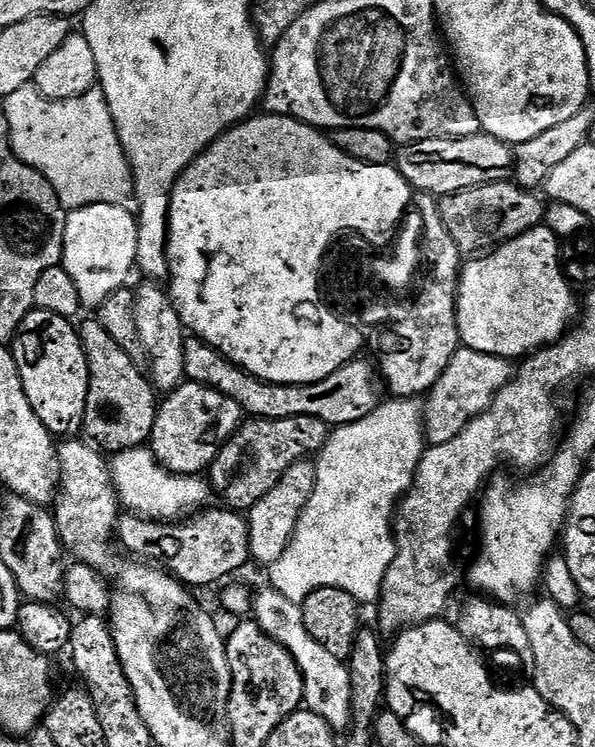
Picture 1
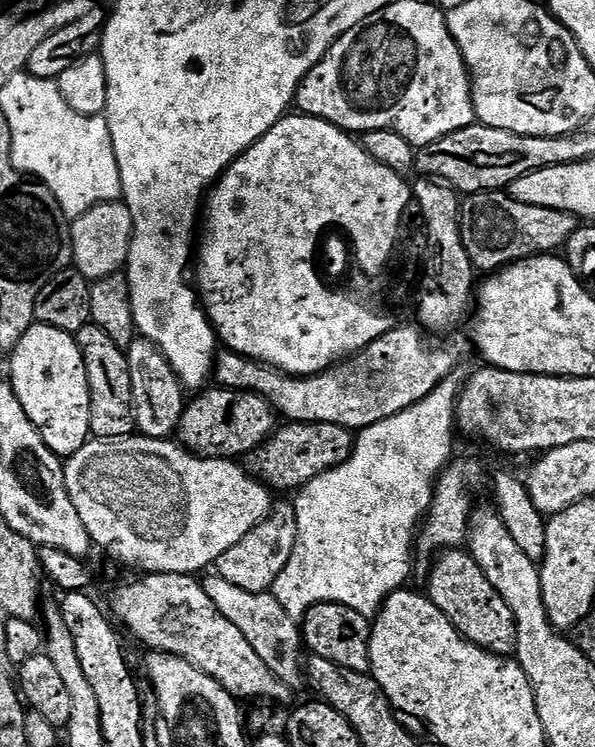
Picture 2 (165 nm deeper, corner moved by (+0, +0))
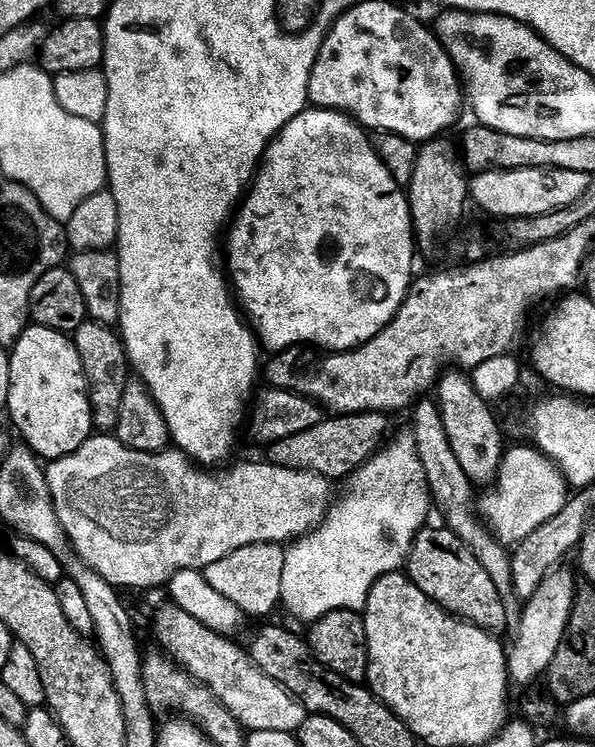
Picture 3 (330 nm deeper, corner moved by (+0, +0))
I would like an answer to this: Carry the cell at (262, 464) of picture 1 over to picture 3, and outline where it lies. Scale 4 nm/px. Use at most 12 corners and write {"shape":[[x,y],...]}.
{"shape":[[387,412],[333,415],[267,459],[339,482],[389,443]]}

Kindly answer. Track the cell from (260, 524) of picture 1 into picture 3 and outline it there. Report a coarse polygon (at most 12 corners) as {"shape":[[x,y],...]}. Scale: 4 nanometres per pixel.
{"shape":[[242,546],[203,569],[245,617],[282,601],[285,549]]}

